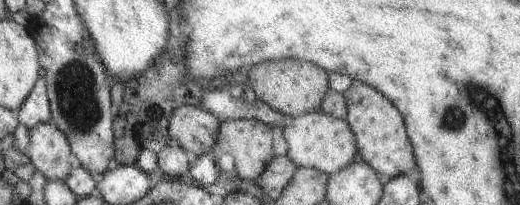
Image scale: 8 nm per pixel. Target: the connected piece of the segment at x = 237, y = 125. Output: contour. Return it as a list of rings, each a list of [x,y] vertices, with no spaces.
[[[224,119],[211,154],[219,170],[219,178],[239,178],[254,182],[275,157],[274,137],[270,126],[256,119]]]

